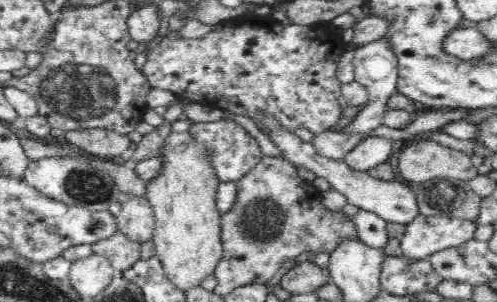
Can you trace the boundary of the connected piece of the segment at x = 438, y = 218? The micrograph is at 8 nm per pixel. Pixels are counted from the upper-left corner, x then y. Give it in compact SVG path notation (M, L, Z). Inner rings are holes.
M419 213L407 223L401 238L400 255L411 262L428 258L429 255L457 247L474 238L478 223L451 215L423 215Z

